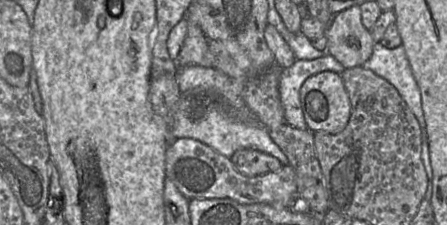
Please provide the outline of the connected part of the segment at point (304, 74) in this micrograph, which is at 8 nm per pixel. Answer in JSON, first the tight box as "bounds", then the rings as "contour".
{"bounds":[279,53,345,129],"contour":[[[327,53],[314,60],[296,59],[291,67],[283,69],[279,94],[286,123],[298,129],[307,128],[300,103],[300,89],[306,79],[323,71],[342,74],[344,70],[345,68]]]}

